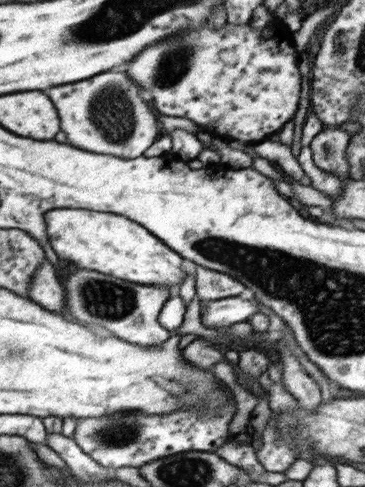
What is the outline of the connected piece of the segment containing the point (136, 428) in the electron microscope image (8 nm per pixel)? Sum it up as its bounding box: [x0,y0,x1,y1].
[71,404,235,468]

